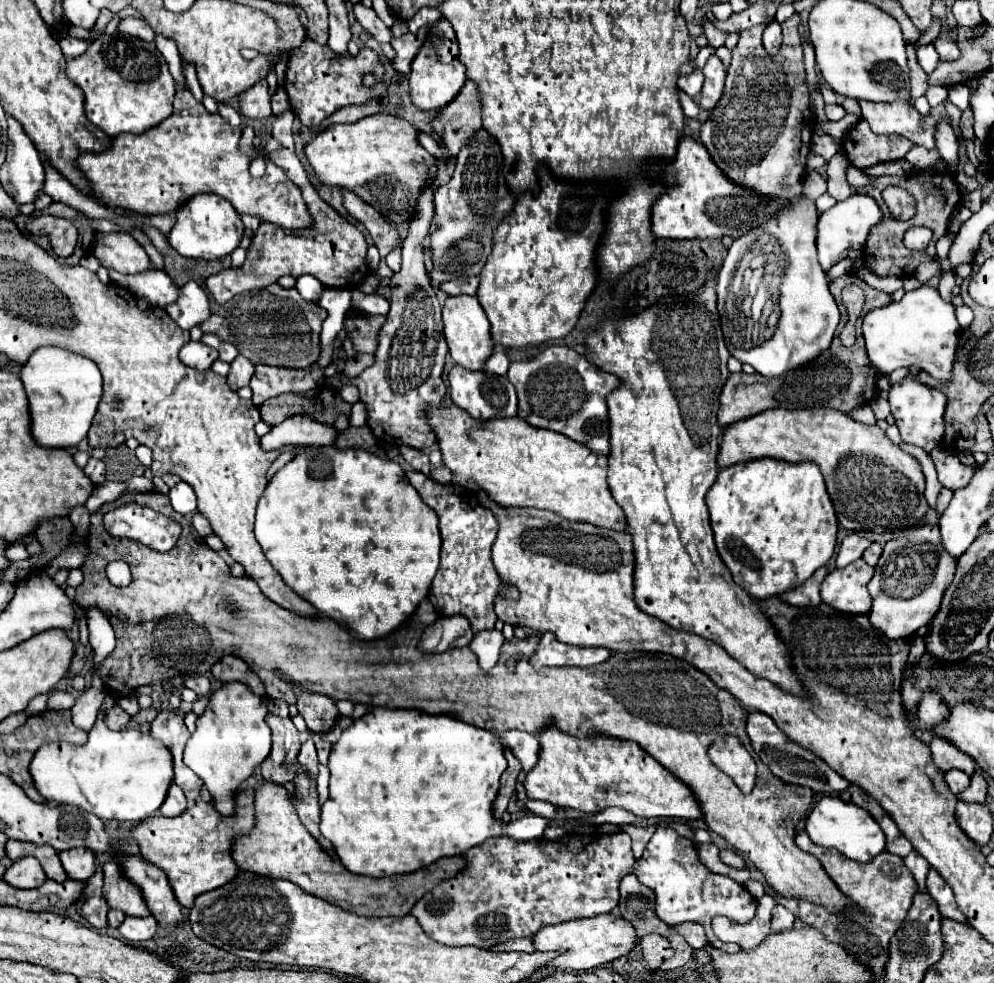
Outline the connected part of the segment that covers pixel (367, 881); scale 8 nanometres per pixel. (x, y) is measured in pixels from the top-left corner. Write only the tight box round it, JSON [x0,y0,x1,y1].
[234,782,466,916]

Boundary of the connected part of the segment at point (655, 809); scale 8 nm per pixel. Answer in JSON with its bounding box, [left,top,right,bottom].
[524,726,702,820]

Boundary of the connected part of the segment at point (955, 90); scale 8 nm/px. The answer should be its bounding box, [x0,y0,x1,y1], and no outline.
[948,84,970,108]

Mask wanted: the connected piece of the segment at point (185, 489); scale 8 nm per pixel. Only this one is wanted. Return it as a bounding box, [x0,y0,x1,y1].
[168,482,196,514]

